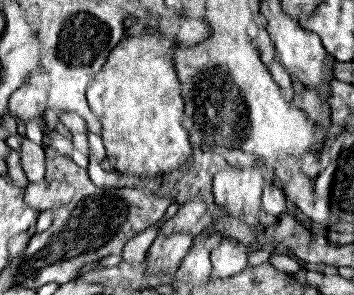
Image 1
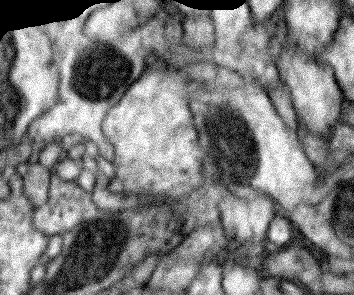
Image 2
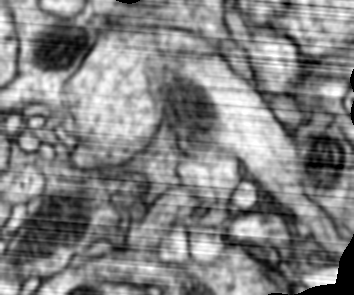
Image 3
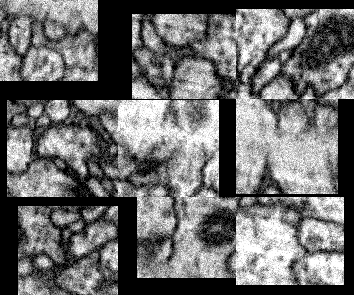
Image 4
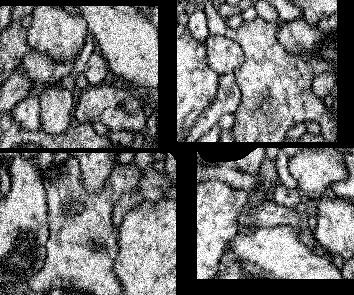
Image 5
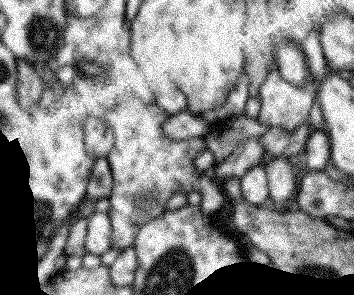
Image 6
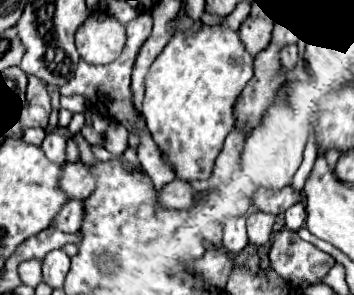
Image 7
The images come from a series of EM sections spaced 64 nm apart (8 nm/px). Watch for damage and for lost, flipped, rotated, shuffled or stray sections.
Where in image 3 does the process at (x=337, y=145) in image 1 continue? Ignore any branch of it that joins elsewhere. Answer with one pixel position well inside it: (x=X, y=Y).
(x=321, y=120)

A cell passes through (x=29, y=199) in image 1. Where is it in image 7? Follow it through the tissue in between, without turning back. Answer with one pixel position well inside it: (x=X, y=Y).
(x=79, y=179)

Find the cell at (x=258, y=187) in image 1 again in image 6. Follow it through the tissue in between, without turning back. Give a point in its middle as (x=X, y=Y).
(x=282, y=104)

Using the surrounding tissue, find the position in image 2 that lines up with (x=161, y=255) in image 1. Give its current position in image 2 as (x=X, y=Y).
(x=162, y=287)

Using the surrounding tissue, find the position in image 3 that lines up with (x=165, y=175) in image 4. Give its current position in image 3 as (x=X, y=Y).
(x=140, y=166)

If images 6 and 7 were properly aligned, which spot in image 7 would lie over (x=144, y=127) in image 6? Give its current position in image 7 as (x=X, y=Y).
(x=125, y=192)

